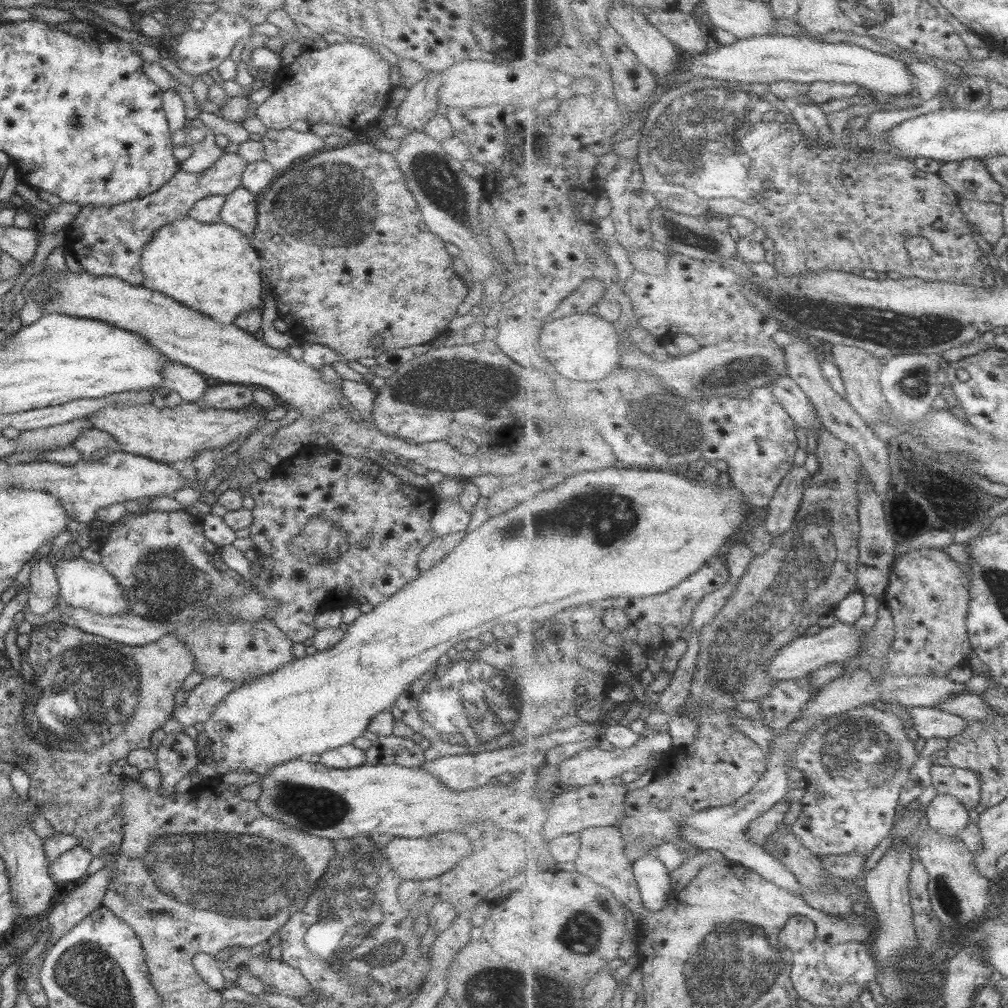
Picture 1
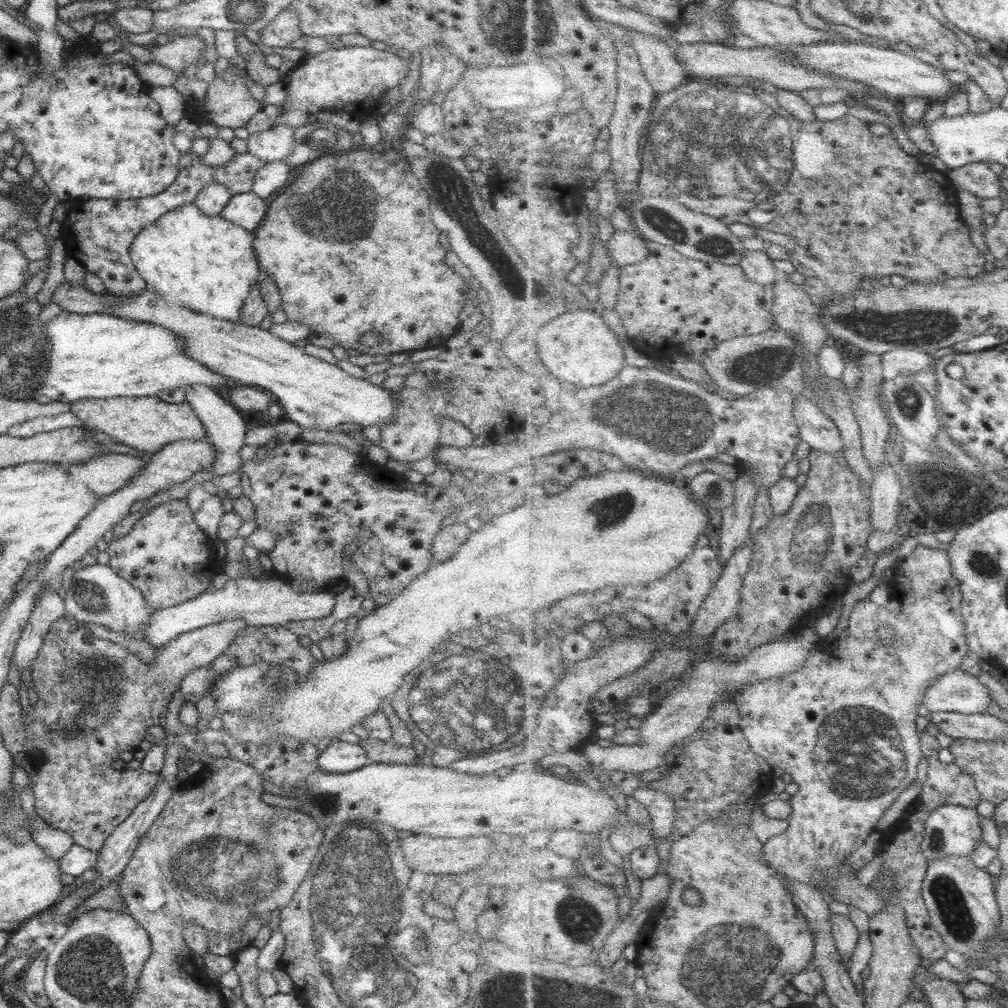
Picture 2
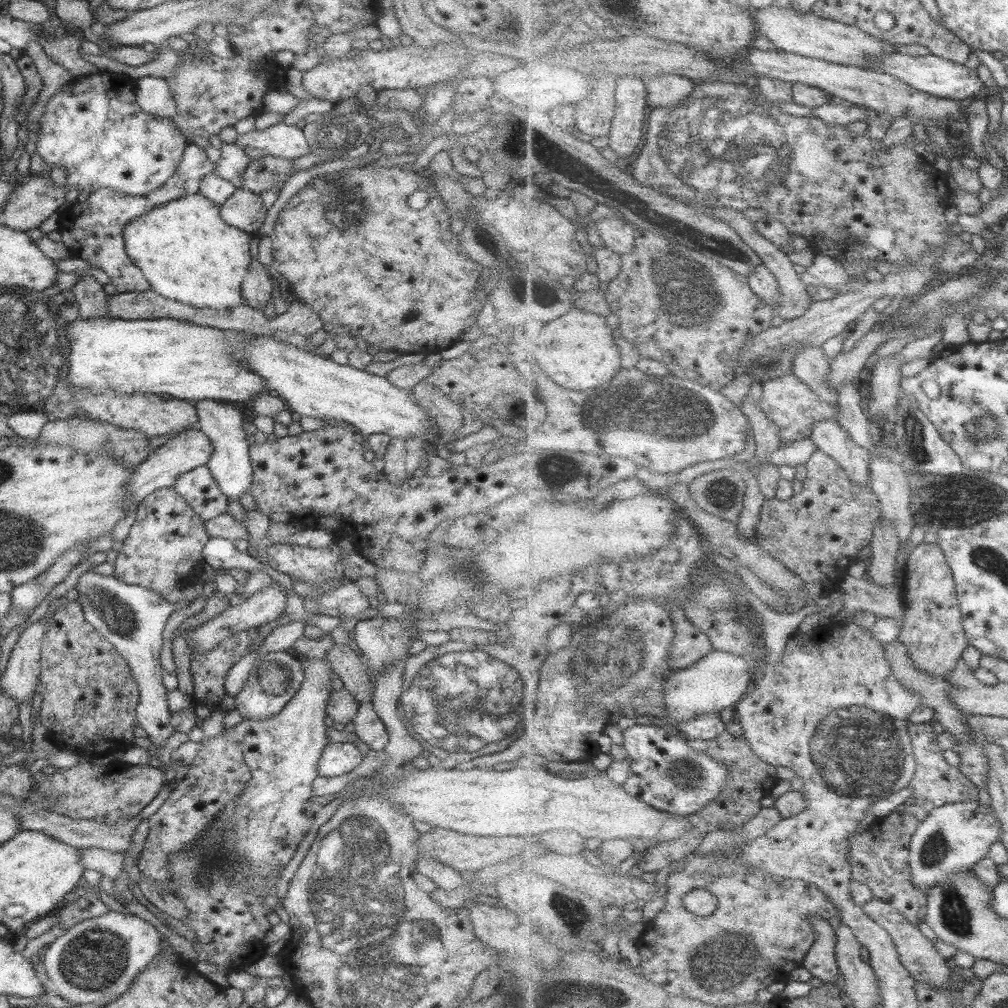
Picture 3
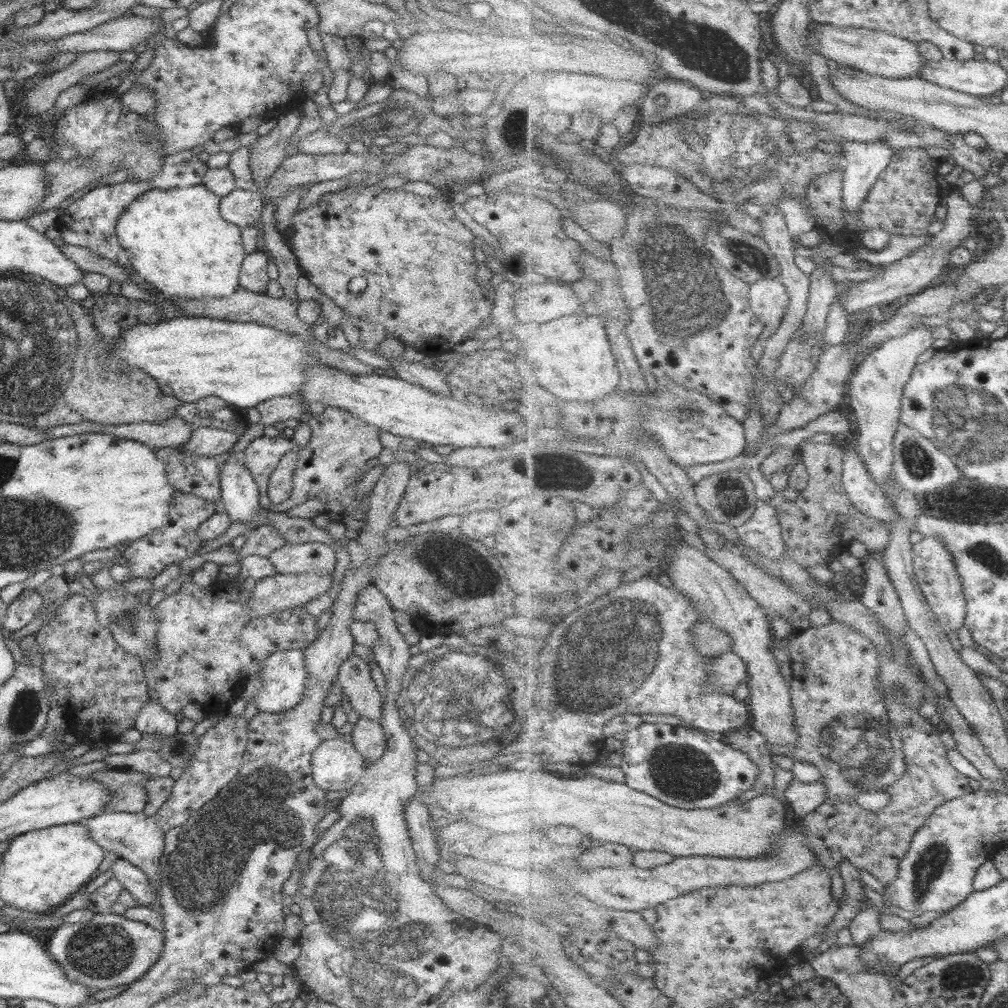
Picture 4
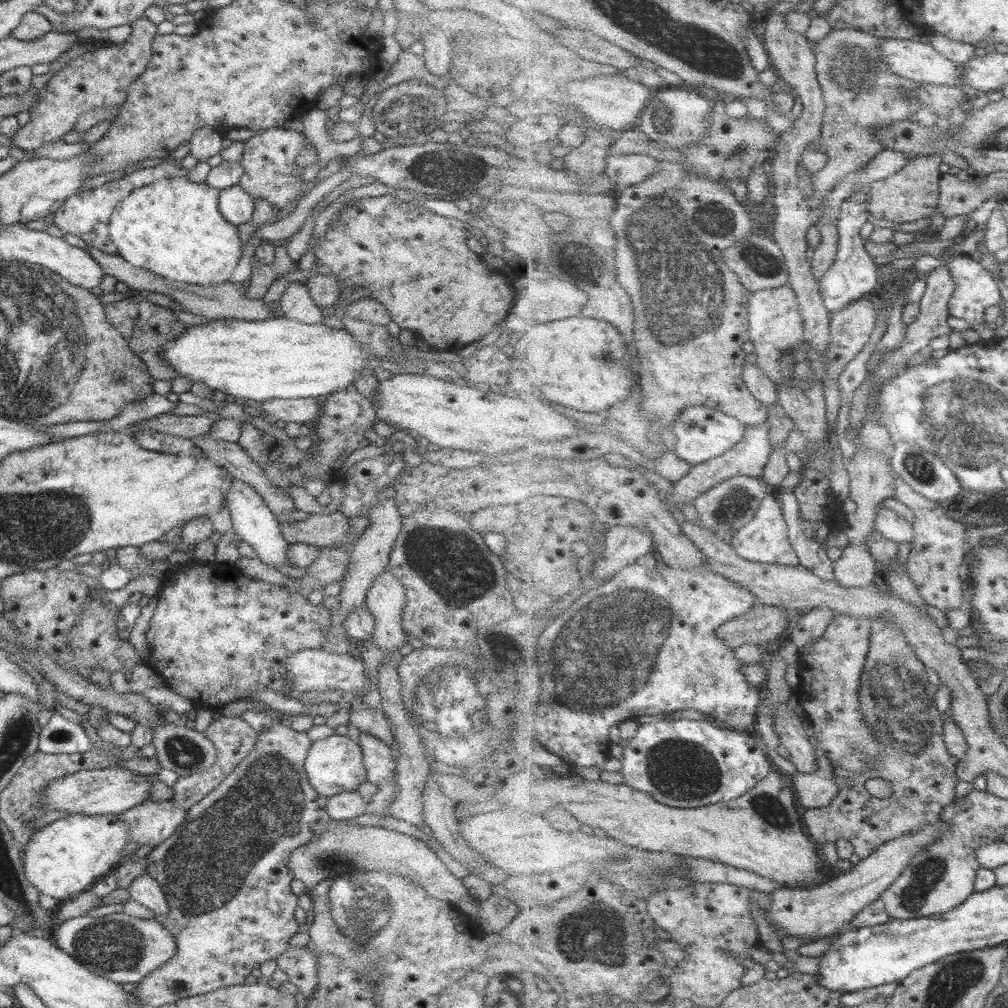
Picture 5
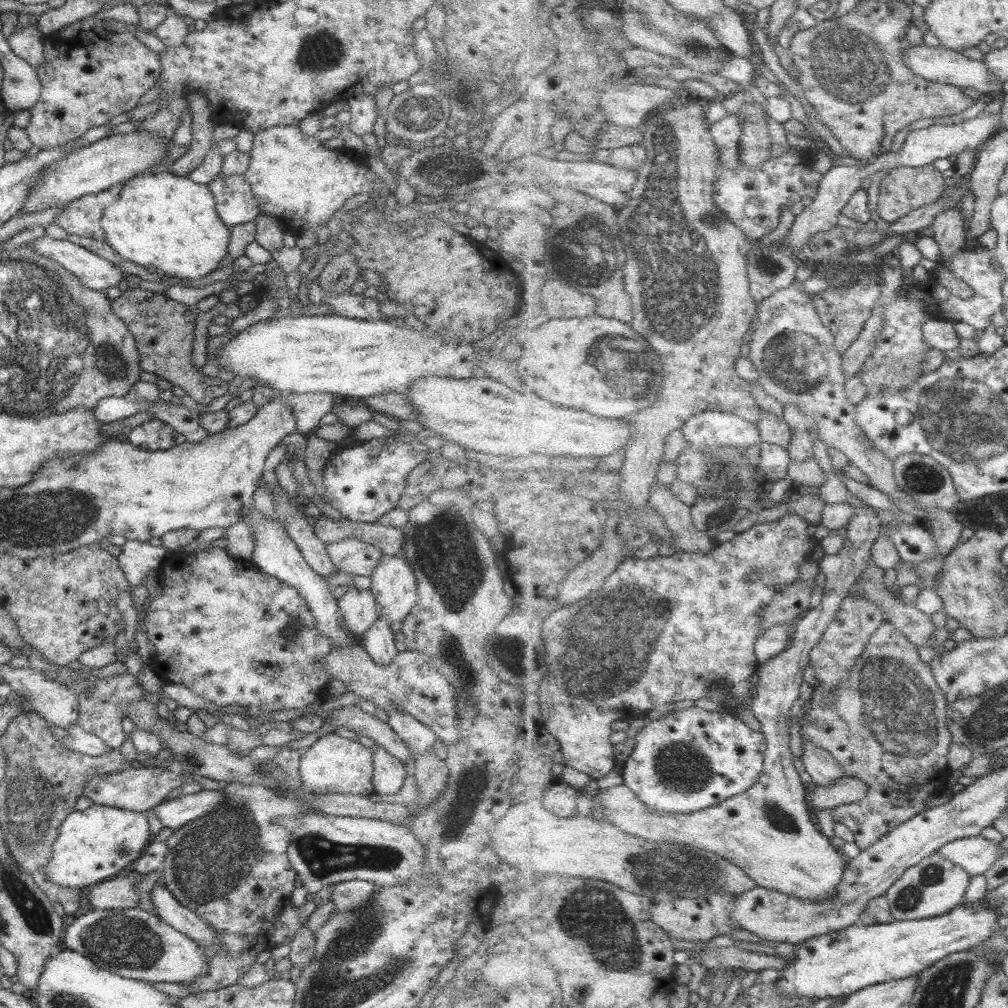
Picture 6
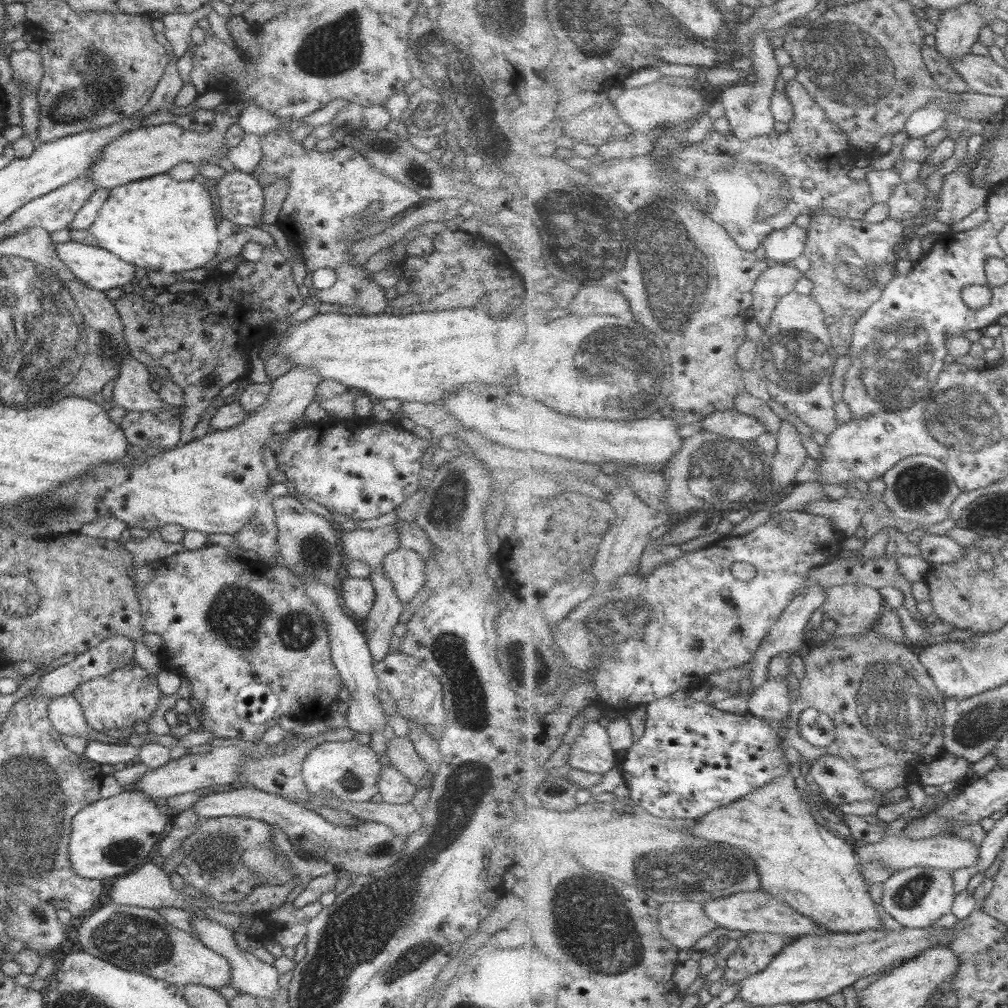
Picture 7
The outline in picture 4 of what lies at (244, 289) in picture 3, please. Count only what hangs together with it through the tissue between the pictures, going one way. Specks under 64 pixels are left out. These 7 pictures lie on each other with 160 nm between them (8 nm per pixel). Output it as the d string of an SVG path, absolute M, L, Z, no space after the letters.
M255 250L246 255L241 263L238 276L238 286L249 292L262 293L267 286L267 254Z

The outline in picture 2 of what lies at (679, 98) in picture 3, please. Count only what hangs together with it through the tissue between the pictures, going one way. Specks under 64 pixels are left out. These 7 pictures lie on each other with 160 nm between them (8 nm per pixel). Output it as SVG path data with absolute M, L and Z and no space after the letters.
M636 30L626 31L630 34L630 42L641 58L643 72L654 86L657 97L690 80L690 75L677 62L672 48L665 40Z

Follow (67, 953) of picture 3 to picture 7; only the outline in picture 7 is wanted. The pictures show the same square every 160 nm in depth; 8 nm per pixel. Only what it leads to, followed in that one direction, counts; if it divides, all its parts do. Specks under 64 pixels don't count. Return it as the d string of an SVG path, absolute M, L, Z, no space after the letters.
M106 903L97 906L76 923L74 931L80 951L127 972L146 974L179 988L193 984L217 990L228 985L230 979L227 960L203 947L187 932L170 926L156 910Z

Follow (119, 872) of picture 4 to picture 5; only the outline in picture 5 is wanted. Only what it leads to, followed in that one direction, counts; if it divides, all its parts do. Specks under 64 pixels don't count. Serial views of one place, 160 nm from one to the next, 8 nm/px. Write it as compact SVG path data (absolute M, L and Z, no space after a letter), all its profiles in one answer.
M146 873L139 874L128 888L128 901L137 902L137 904L149 909L153 912L155 919L167 916L167 912L169 912L167 900L153 878L150 878Z

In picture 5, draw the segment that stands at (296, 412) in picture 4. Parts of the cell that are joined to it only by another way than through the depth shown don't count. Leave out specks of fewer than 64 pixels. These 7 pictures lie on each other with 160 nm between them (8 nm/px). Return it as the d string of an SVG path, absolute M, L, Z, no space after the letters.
M270 399L261 403L265 415L275 416L283 423L312 425L321 414L320 399Z

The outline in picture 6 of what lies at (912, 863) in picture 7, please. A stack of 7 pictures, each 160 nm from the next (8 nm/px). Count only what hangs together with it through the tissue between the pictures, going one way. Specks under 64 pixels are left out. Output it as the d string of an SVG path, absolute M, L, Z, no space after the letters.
M981 835L950 842L938 850L947 860L966 869L971 876L987 873L1004 851L1007 850L1002 850L998 842L987 840Z

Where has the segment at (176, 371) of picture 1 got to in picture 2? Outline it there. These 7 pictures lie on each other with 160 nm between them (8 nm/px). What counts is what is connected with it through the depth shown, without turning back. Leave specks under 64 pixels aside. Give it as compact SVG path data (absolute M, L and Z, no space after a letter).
M191 384L184 388L185 401L189 407L195 412L195 416L199 418L203 430L205 430L205 440L212 444L215 450L215 461L209 469L213 472L213 476L221 476L240 470L241 460L238 455L241 449L243 438L246 434L245 423L243 422L238 409L228 404L224 396L215 390L211 390L201 384Z

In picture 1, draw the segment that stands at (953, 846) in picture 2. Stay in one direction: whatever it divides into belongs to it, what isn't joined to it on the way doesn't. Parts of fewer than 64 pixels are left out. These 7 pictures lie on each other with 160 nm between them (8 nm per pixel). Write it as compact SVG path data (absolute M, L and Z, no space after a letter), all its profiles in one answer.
M939 793L927 807L926 817L931 828L942 835L957 839L960 832L970 826L968 808L953 795Z

